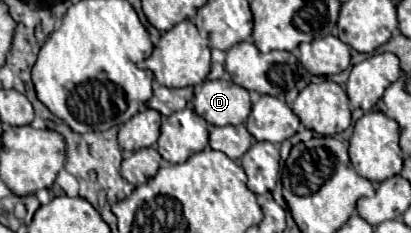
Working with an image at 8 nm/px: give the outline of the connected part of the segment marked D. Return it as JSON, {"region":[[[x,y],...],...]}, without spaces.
{"region":[[[206,80],[196,86],[194,110],[208,124],[242,124],[250,114],[248,90],[226,80]]]}

